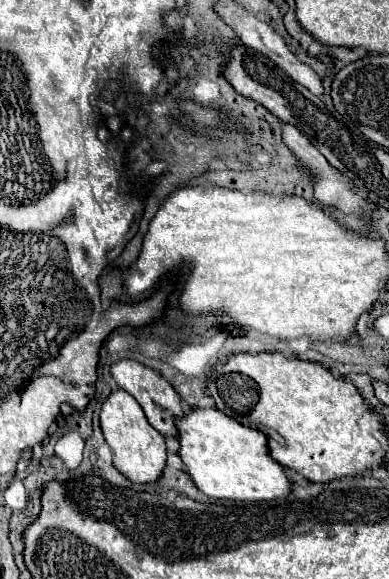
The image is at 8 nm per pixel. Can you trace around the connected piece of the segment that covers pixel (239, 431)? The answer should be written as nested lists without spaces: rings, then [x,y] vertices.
[[[193,409],[177,421],[181,451],[187,473],[195,485],[211,499],[231,501],[271,501],[291,493],[291,481],[285,467],[271,459],[267,437],[241,425],[219,409]]]

